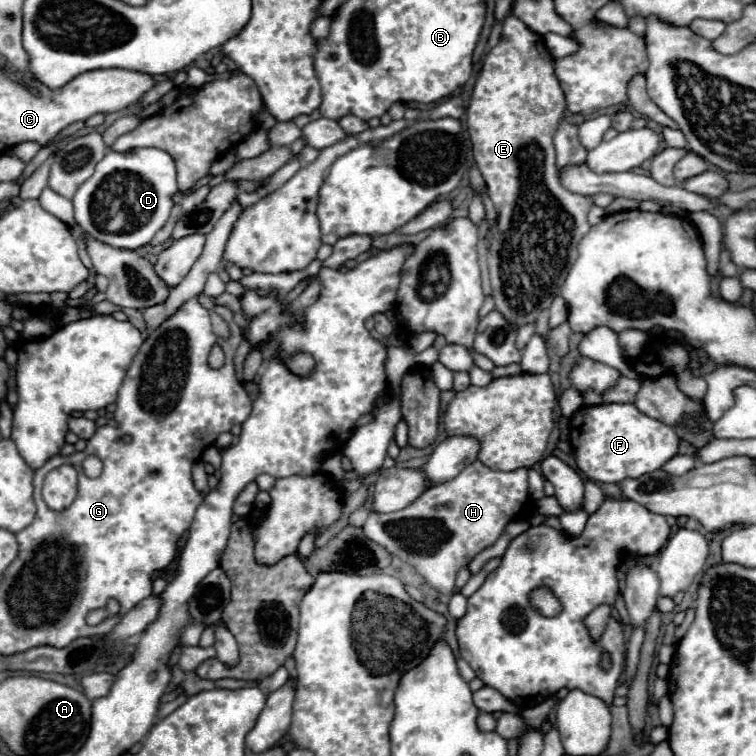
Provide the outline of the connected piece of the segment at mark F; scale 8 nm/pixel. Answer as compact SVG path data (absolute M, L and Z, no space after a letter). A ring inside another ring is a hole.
M633 404L585 406L571 418L571 448L577 468L595 482L619 484L625 478L639 478L659 470L677 454L679 438L675 430L655 418L645 416Z

